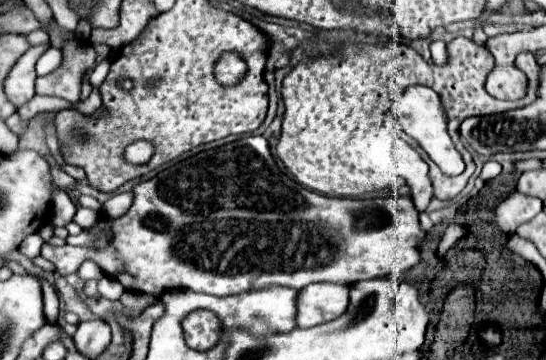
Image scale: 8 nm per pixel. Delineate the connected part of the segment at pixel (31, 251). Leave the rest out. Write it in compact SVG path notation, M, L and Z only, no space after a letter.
M33 233L27 236L19 246L18 250L28 258L35 258L40 255L40 249L43 244L43 240L39 233Z

